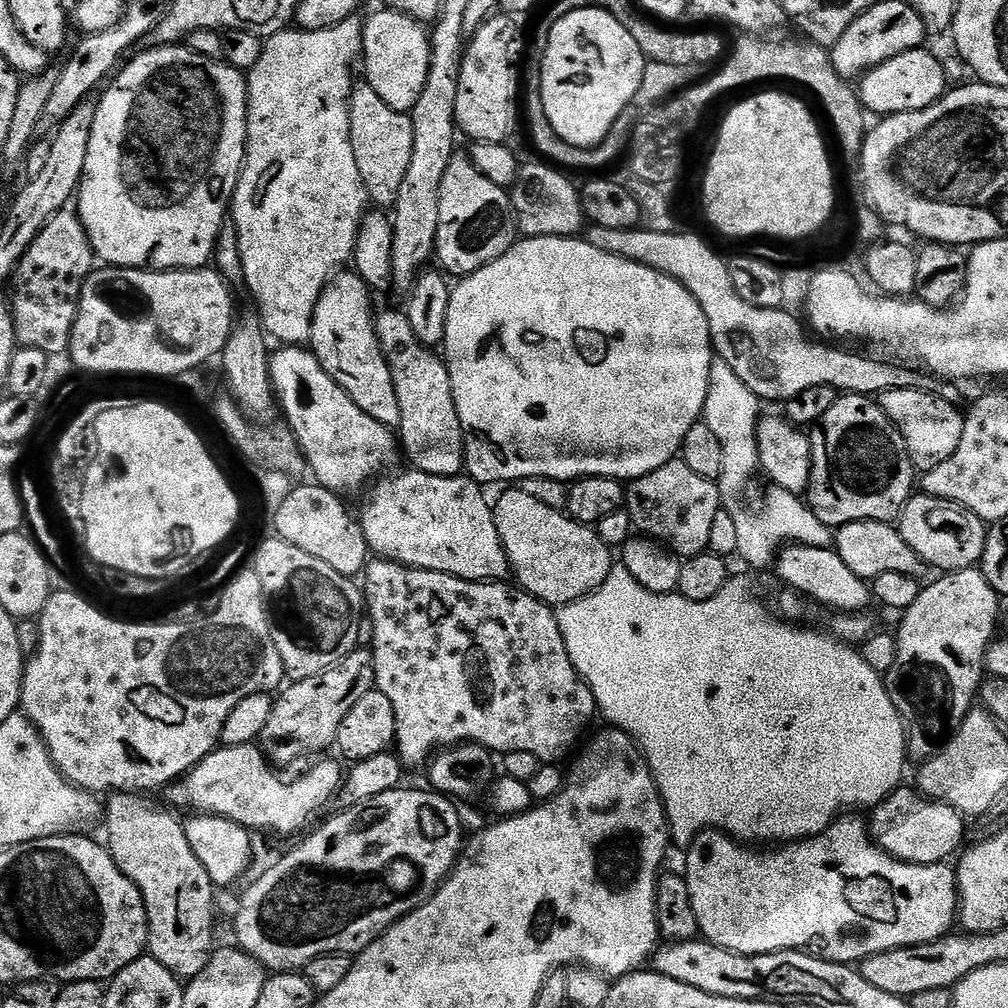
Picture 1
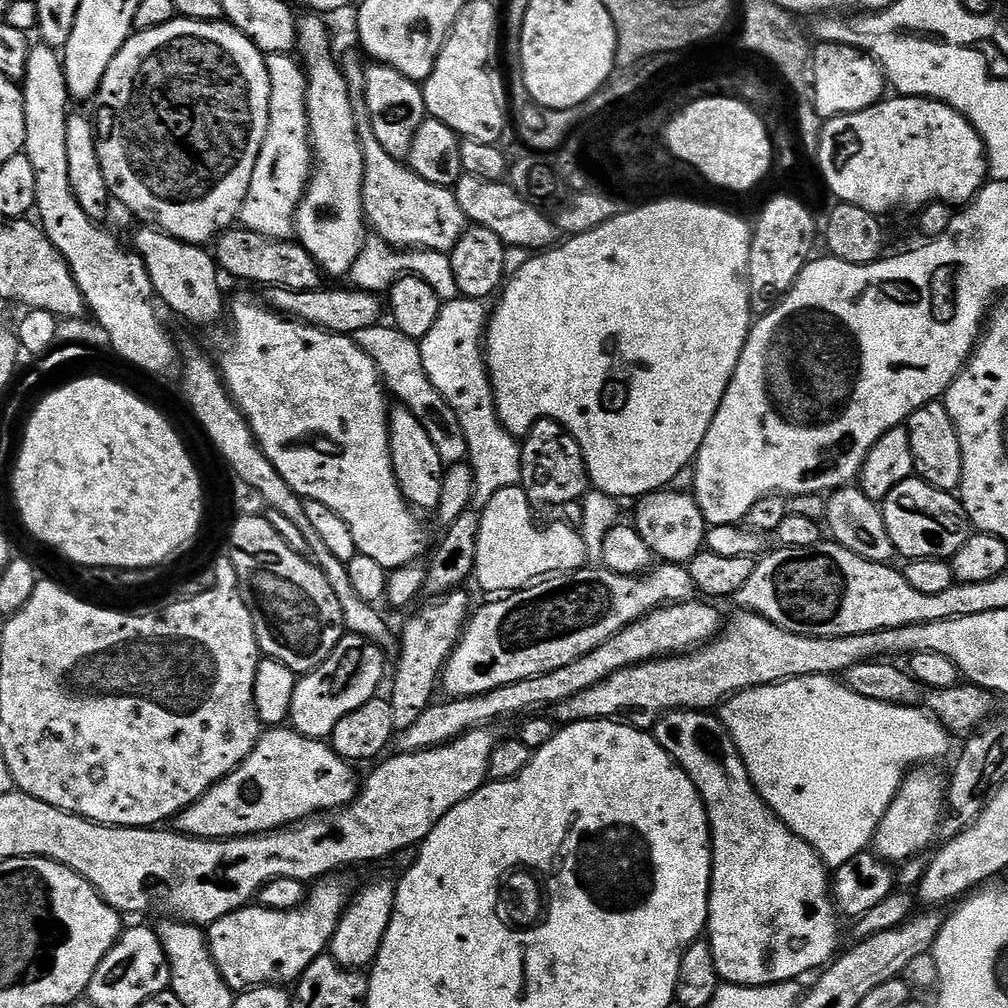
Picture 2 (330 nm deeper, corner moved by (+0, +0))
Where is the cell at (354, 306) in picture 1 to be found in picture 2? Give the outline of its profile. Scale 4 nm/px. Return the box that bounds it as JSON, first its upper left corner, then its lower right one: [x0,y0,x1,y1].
[388,407,446,510]

